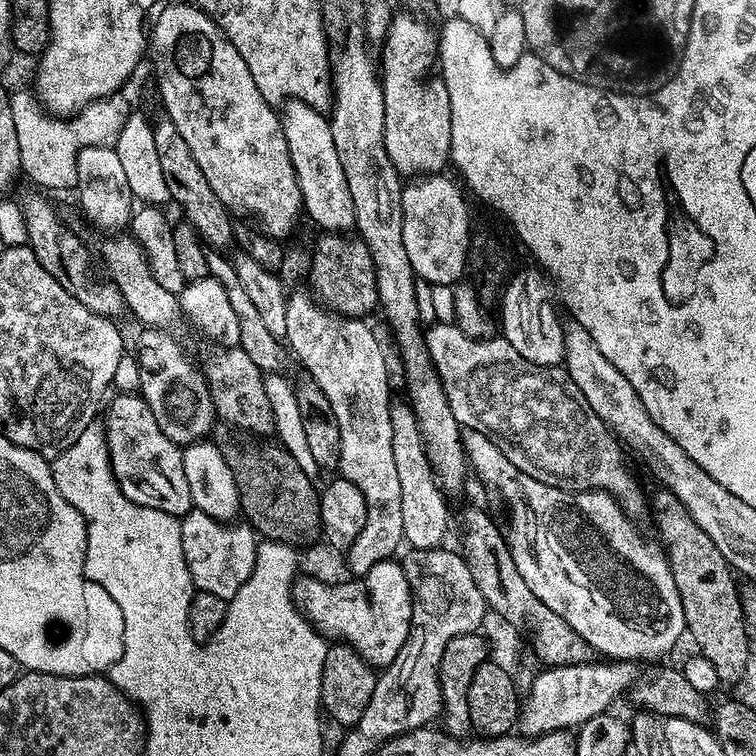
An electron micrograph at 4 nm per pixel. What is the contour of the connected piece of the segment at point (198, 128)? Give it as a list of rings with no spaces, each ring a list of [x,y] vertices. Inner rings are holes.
[[[192,2],[168,4],[162,8],[155,13],[150,24],[150,60],[152,56],[158,82],[156,88],[168,111],[165,112],[167,119],[174,122],[186,146],[190,146],[194,162],[198,162],[202,174],[206,174],[206,182],[210,182],[210,190],[218,194],[221,202],[233,213],[253,216],[256,219],[255,227],[265,236],[283,241],[284,236],[295,230],[300,216],[302,220],[304,203],[289,151],[286,150],[277,109],[268,104],[262,94],[258,94],[258,86],[254,86],[254,78],[250,78],[250,70],[242,54],[234,50],[219,26],[202,9]]]

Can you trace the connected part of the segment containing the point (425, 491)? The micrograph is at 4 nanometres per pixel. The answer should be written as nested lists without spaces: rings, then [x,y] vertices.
[[[407,403],[392,404],[392,441],[394,442],[394,466],[398,466],[398,482],[402,482],[402,530],[404,540],[412,543],[413,549],[438,548],[445,543],[444,535],[448,532],[448,504],[446,493],[440,487],[436,473],[432,470],[432,464],[428,455],[424,452],[424,439],[420,437],[420,424],[416,420],[415,413]]]

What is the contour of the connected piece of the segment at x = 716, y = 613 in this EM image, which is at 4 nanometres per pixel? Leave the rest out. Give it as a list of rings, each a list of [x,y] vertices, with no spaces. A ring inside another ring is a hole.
[[[663,490],[651,493],[650,516],[656,519],[656,532],[661,540],[659,543],[666,549],[670,574],[674,574],[674,586],[678,586],[678,594],[682,598],[687,635],[692,635],[693,642],[700,644],[699,655],[714,662],[721,685],[734,686],[750,663],[750,633],[748,623],[744,620],[742,592],[739,587],[736,589],[734,569],[726,558],[722,558],[718,546],[710,542],[698,522],[690,518],[690,510],[686,510],[686,506],[682,506],[674,494]]]

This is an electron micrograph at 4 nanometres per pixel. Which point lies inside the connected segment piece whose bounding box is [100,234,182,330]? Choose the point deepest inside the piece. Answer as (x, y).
(159, 309)

